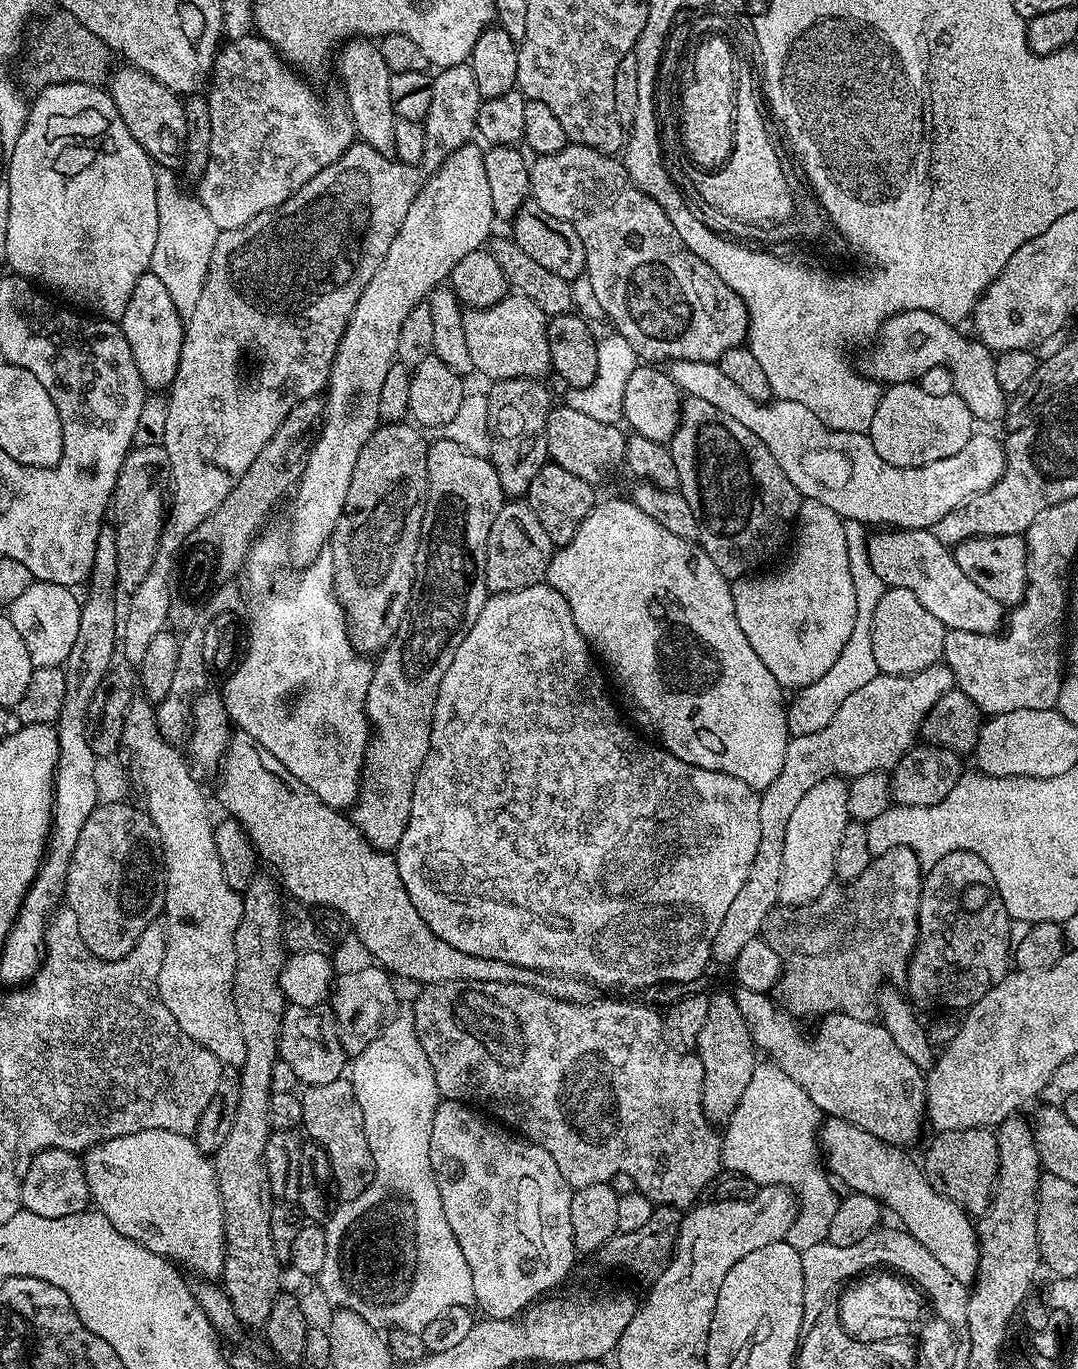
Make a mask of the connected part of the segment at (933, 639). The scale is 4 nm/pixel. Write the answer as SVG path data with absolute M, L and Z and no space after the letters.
M888 588L872 619L874 659L879 671L886 676L913 676L915 672L925 672L930 666L941 663L945 631L942 622L938 622L910 590Z

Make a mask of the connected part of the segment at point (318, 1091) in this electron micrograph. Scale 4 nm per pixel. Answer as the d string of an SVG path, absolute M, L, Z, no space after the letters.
M341 1078L334 1082L305 1087L300 1101L303 1135L311 1143L326 1150L326 1158L330 1158L335 1195L337 1192L341 1201L358 1198L366 1190L366 1186L370 1186L376 1163L364 1129L362 1106L358 1106L358 1098L354 1094L351 1079Z

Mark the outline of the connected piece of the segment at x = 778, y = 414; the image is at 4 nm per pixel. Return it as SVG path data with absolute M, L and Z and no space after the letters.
M673 360L670 364L672 381L680 387L685 397L703 398L718 406L722 414L730 414L734 422L742 422L746 430L758 434L762 442L766 442L766 450L774 454L774 462L782 466L782 474L794 482L794 486L800 491L805 501L813 500L824 508L833 512L833 517L841 516L844 520L853 520L856 524L876 524L872 526L891 526L898 528L927 528L931 529L950 510L962 506L967 500L973 500L978 494L990 490L994 482L998 482L1004 473L1004 444L996 441L988 432L977 431L958 450L958 454L950 454L950 458L942 458L938 462L930 462L927 466L917 468L899 468L890 466L890 462L882 462L878 450L874 450L874 442L868 435L862 432L843 432L834 430L814 414L802 402L790 402L789 400L773 399L771 402L750 398L726 374L722 374L719 363L690 362L689 360Z

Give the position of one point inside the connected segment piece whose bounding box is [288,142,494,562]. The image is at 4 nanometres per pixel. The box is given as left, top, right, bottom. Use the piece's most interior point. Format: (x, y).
(451, 216)

